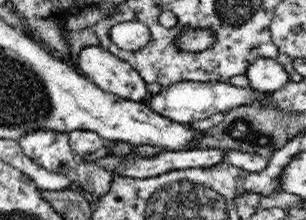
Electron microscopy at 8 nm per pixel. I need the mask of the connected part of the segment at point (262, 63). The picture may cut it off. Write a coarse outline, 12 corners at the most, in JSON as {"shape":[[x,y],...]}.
{"shape":[[259,58],[247,68],[249,87],[274,92],[288,84],[276,59]]}

